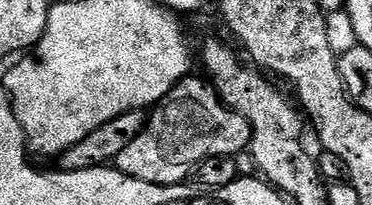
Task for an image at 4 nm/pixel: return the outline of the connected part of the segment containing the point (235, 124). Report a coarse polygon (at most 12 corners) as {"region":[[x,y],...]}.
{"region":[[203,77],[181,80],[118,152],[127,178],[178,186],[240,156],[252,126]]}

